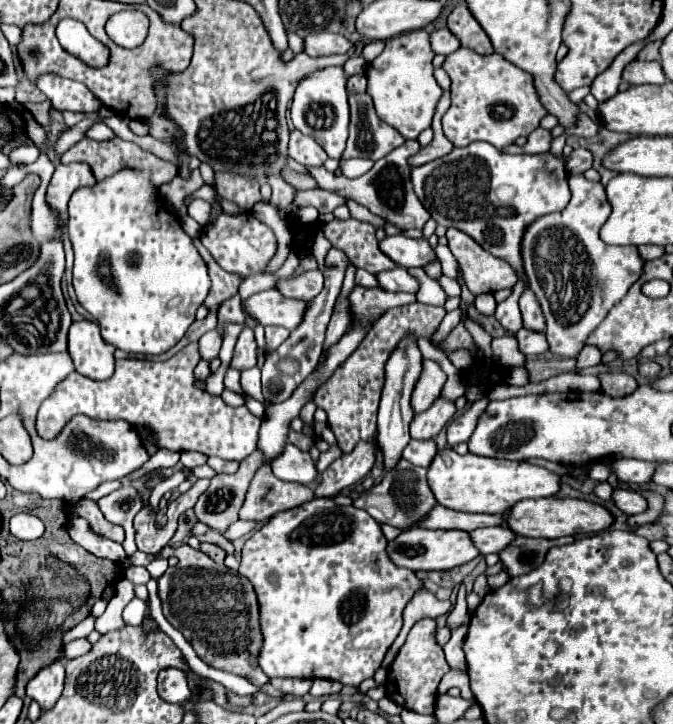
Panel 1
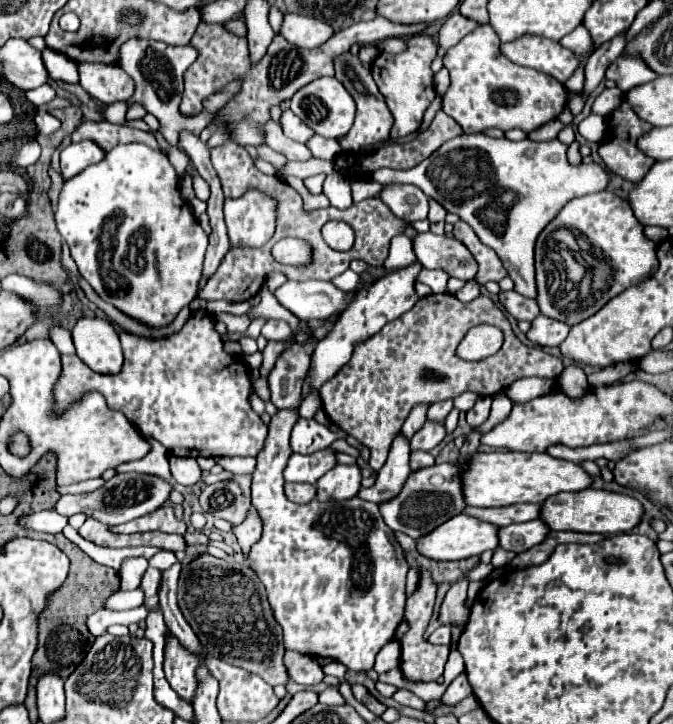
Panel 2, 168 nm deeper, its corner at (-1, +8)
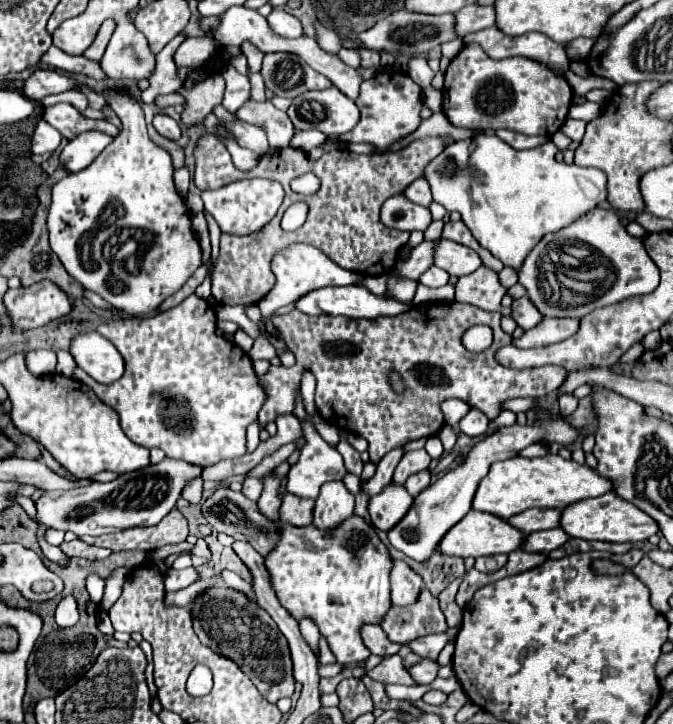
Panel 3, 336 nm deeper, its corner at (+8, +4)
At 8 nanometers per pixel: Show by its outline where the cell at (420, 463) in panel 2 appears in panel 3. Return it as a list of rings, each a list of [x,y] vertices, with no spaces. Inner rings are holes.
[[[423,470],[423,472],[415,474],[415,476],[409,476],[409,480],[407,480],[405,488],[407,488],[407,492],[415,498],[419,492],[423,492],[423,490],[429,486],[429,482],[431,482],[429,470]]]

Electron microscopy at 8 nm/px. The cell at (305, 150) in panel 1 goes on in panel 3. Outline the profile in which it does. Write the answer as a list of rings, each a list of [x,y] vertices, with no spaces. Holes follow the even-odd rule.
[[[249,102],[237,110],[237,118],[255,126],[263,126],[271,150],[283,150],[293,138],[293,124],[289,116],[277,110],[271,102]]]

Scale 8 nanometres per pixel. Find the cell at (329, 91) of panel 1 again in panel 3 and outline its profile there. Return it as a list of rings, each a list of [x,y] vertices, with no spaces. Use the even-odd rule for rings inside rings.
[[[339,88],[305,92],[293,100],[287,114],[297,130],[321,130],[327,136],[345,134],[359,120],[355,102]]]

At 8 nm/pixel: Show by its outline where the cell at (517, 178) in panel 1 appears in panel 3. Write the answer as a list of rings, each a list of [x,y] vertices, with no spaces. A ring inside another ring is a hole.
[[[475,136],[473,140],[455,142],[449,146],[449,150],[443,150],[425,168],[425,178],[431,184],[435,202],[445,206],[447,210],[457,210],[465,226],[483,248],[497,256],[505,266],[519,270],[541,236],[565,228],[573,220],[581,218],[585,212],[597,208],[607,198],[607,176],[601,170],[557,162],[557,152],[558,148],[551,140],[531,150],[515,150],[497,136]]]

